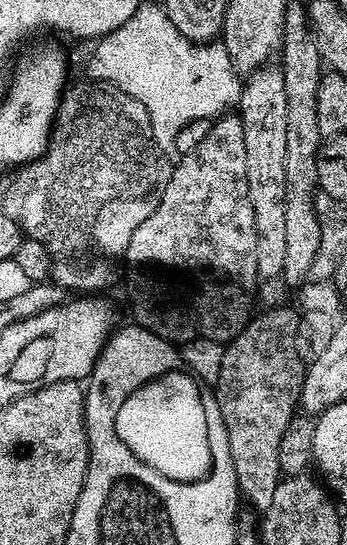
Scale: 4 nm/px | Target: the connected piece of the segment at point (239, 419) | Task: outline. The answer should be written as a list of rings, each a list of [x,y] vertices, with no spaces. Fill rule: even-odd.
[[[285,306],[265,310],[258,318],[257,315],[250,317],[245,327],[225,346],[223,368],[219,368],[219,380],[215,384],[219,412],[223,412],[223,424],[227,424],[227,444],[231,444],[231,464],[235,464],[237,488],[244,501],[246,498],[257,512],[268,508],[277,483],[283,478],[279,468],[279,440],[283,440],[283,432],[287,432],[287,424],[295,417],[301,401],[301,385],[307,366],[299,352],[295,352],[295,328],[299,328],[298,311]]]

